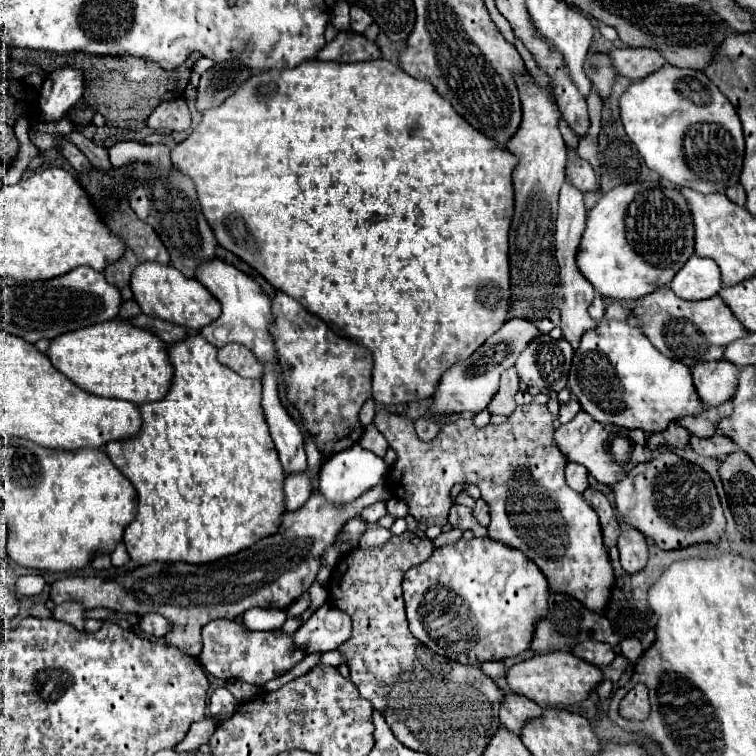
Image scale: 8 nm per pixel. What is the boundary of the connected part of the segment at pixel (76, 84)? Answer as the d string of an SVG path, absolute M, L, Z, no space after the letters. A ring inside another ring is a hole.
M76 67L52 71L40 91L40 115L44 121L58 121L80 101L84 93L84 73Z

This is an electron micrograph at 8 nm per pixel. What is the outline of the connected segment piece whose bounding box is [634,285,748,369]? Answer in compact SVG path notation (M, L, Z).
M668 285L658 287L644 299L638 299L634 315L642 325L642 333L656 349L690 369L702 361L722 361L726 345L748 335L748 331L732 315L732 309L718 295L704 301L684 301L676 297Z

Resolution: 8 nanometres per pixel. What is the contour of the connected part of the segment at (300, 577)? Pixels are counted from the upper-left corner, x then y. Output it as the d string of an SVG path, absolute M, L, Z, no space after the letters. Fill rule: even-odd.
M386 481L368 489L364 495L346 505L330 503L322 493L312 493L302 509L284 513L276 535L262 539L254 547L232 557L206 565L152 563L120 575L120 581L102 577L62 577L52 583L50 599L56 605L78 601L84 609L106 607L122 613L132 611L136 615L146 615L150 611L160 613L170 621L168 643L180 647L180 651L186 655L198 657L202 651L200 631L206 623L216 619L238 619L252 607L290 607L314 583L320 569L320 555L334 543L340 527L350 517L360 515L364 507L376 501L388 501L390 497L392 493L388 491Z

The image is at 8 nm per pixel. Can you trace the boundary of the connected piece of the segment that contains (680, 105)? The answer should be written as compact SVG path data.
M662 67L628 87L620 99L620 113L622 125L646 165L676 187L724 193L740 181L742 123L728 97L702 71Z

